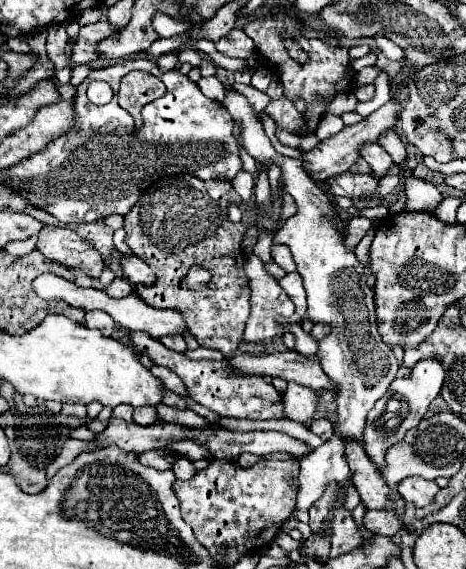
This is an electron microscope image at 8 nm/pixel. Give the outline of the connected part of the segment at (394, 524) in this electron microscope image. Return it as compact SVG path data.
M379 509L365 513L363 527L369 529L371 533L395 535L397 531L401 531L401 521L395 517L395 513L387 513L387 509Z

